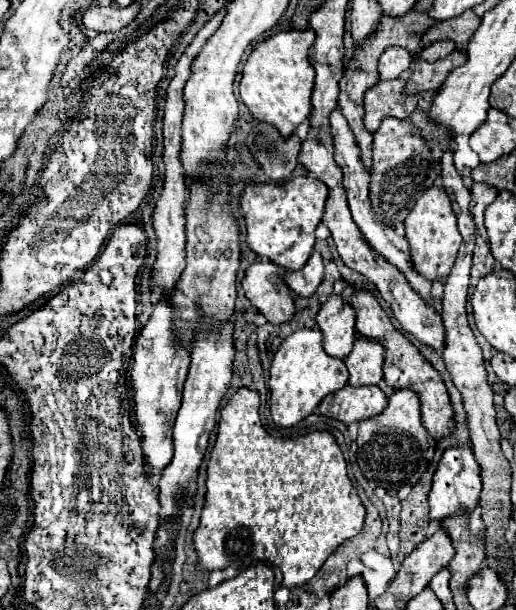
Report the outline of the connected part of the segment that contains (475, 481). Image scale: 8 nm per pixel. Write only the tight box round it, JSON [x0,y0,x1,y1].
[428,446,480,522]

